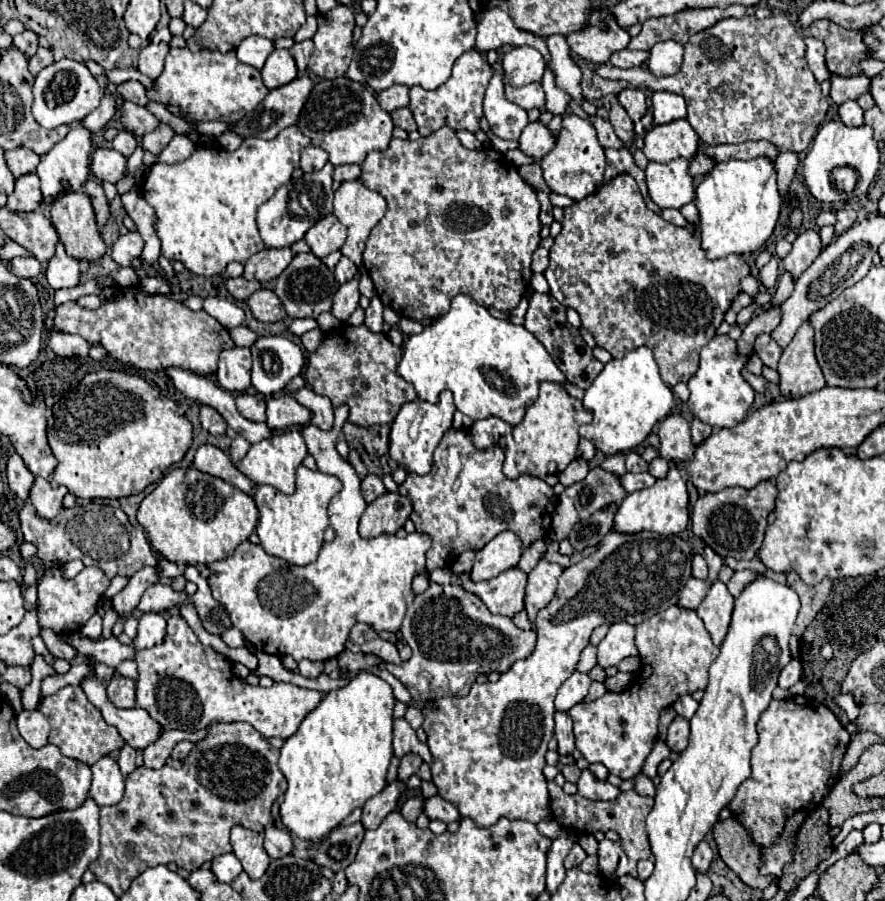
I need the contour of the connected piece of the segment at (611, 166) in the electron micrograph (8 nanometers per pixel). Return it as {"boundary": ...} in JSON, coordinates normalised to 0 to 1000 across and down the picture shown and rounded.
{"boundary":[[[703,164],[703,166],[685,166],[685,193],[682,193],[682,202],[701,195],[701,193],[710,193],[714,195],[721,206],[723,206],[723,213],[728,218],[728,224],[734,233],[739,233],[741,238],[746,238],[746,229],[737,224],[737,220],[732,218],[732,209],[730,209],[730,200],[728,200],[728,191],[716,182],[716,175],[714,171]]]}

